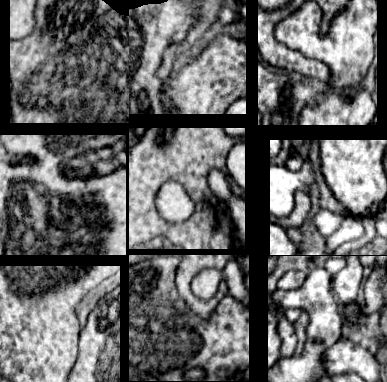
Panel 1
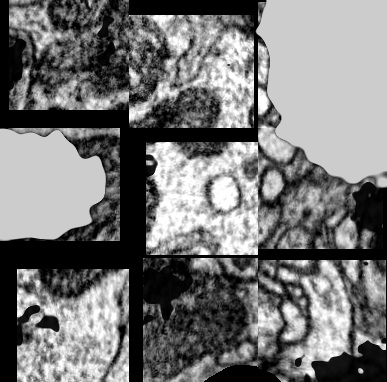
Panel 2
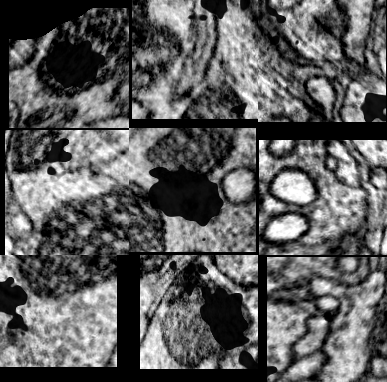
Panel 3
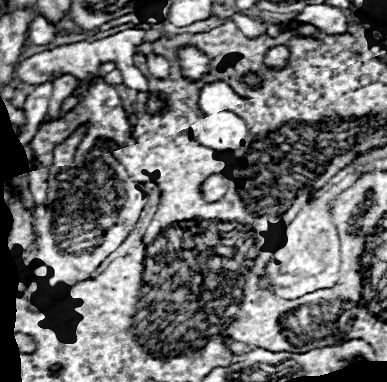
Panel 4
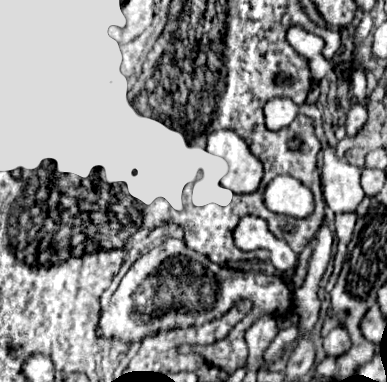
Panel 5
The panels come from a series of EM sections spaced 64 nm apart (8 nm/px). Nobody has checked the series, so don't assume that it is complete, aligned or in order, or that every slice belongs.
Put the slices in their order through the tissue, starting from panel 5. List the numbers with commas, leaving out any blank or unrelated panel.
5, 4, 3, 2, 1

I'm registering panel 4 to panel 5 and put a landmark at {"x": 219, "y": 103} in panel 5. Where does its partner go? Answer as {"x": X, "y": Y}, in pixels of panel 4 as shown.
{"x": 268, "y": 127}

